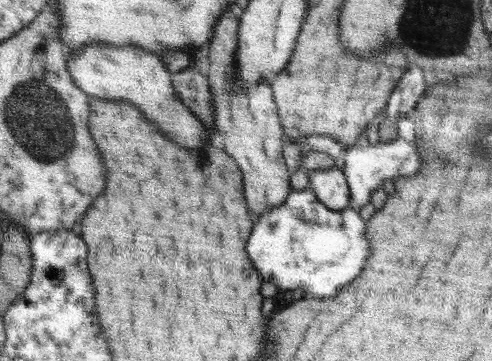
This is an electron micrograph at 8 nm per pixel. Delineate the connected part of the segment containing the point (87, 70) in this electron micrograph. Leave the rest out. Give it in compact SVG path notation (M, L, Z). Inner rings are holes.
M88 42L87 46L83 50L78 50L75 54L70 52L67 55L67 67L70 69L71 78L74 79L75 84L82 88L85 92L88 92L88 95L96 95L96 97L102 97L102 99L124 99L124 101L130 101L130 103L136 103L136 107L144 107L144 115L148 115L148 119L156 119L156 123L160 123L160 127L164 127L164 131L170 131L168 135L172 135L172 139L176 139L176 143L184 143L184 147L188 147L188 151L202 151L204 145L210 144L210 133L215 131L209 131L207 127L201 122L201 119L198 119L193 112L188 109L183 103L180 103L180 98L176 97L177 91L172 89L172 82L170 81L170 73L164 69L164 63L152 55L152 53L146 53L146 50L143 47L138 47L135 45L127 46L117 46L107 43L100 42Z

